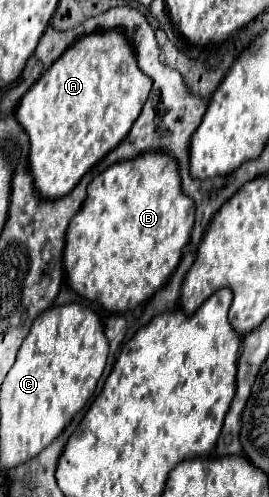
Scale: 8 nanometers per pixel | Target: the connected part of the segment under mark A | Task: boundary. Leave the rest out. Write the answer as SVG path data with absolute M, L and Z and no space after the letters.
M96 31L80 37L30 87L16 109L16 121L30 139L30 175L44 199L68 195L82 175L110 153L138 119L152 79L138 69L132 47L116 31Z

